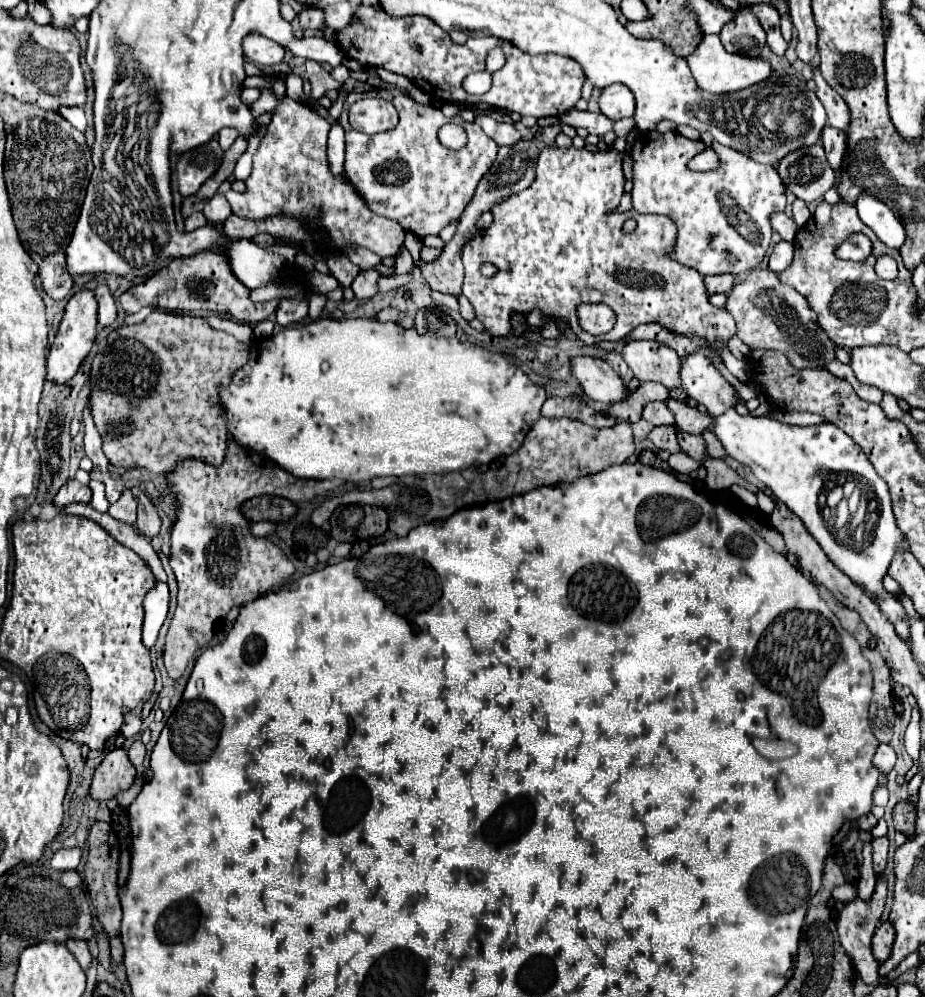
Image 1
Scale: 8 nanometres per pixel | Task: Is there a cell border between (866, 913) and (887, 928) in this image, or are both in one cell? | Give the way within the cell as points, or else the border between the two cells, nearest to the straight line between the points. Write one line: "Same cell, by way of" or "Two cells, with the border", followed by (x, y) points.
Two cells, with the border (879, 963), (872, 954), (871, 943), (880, 924)

